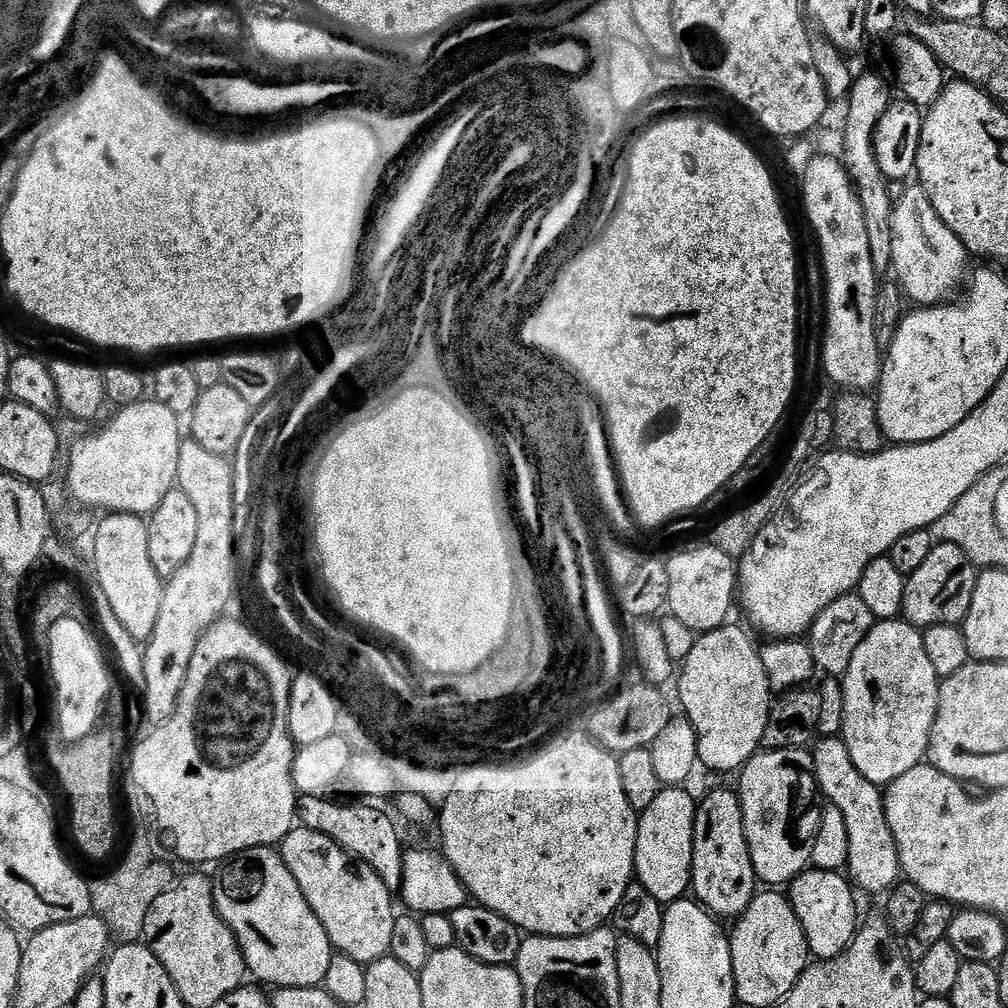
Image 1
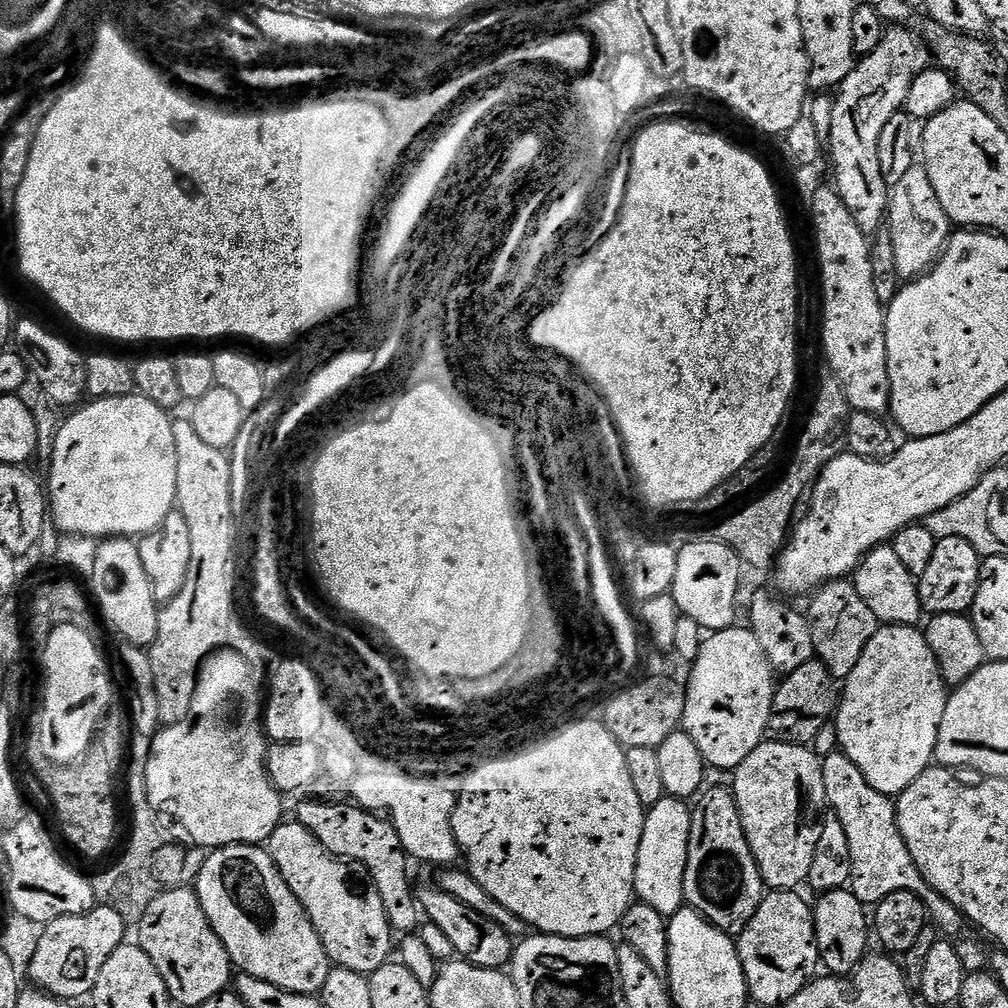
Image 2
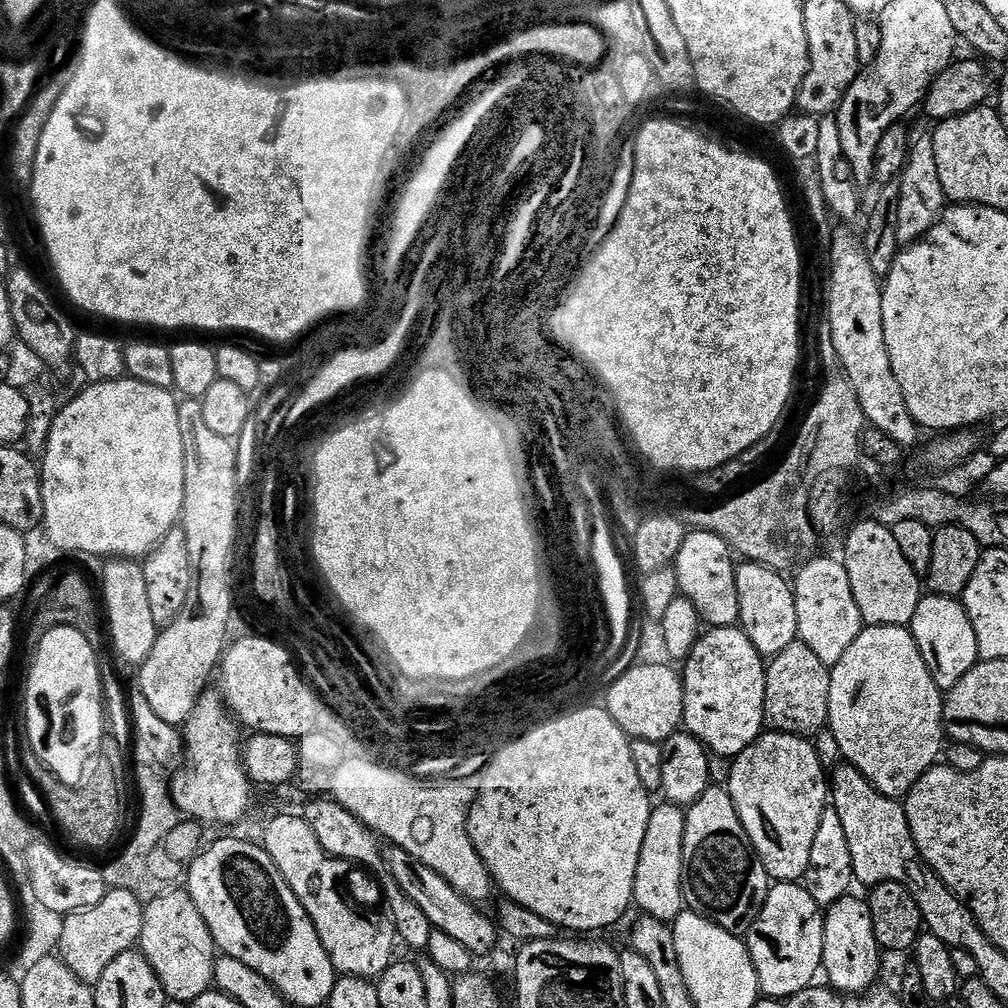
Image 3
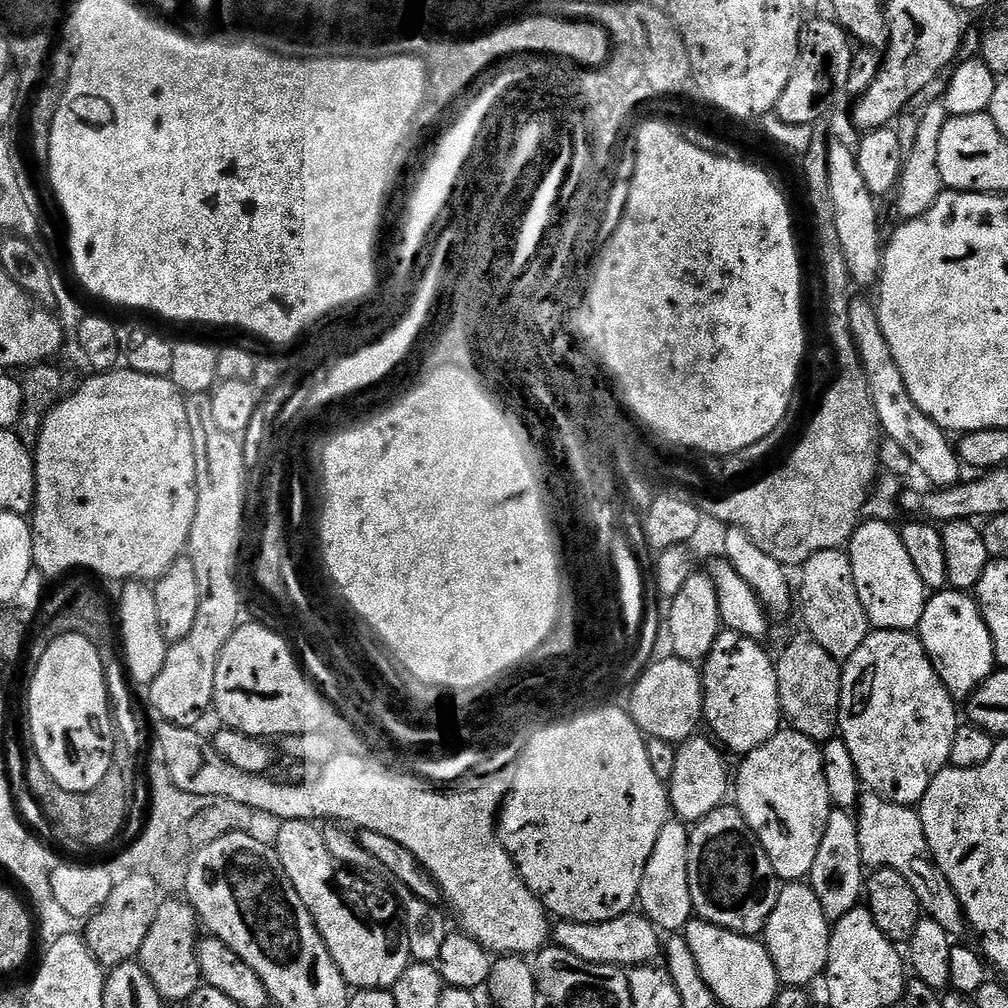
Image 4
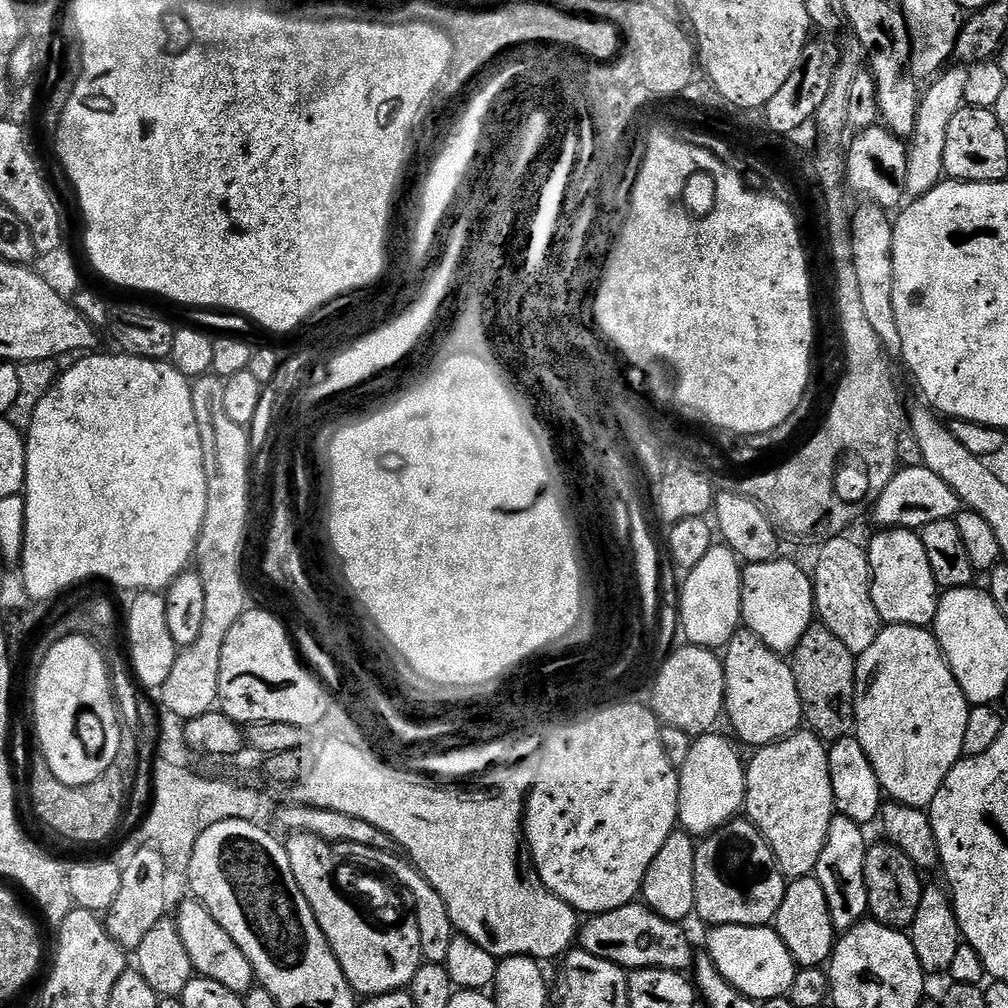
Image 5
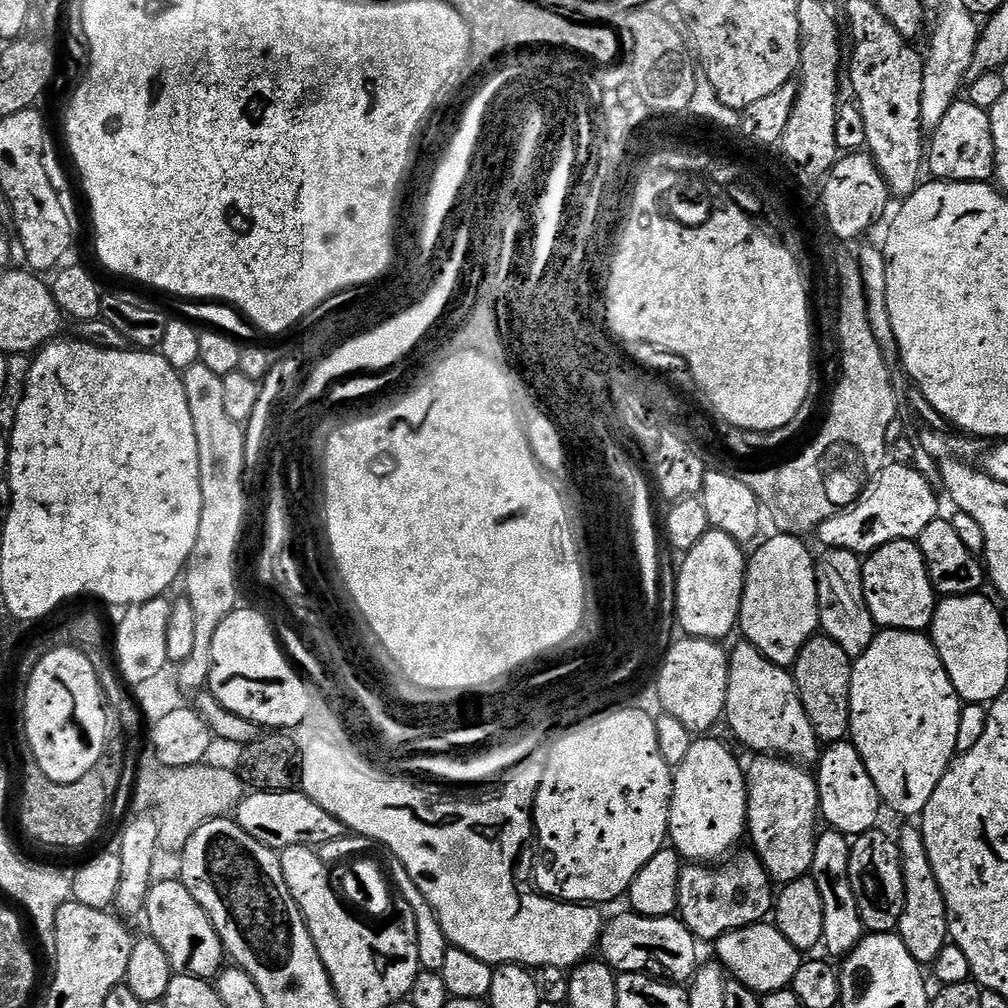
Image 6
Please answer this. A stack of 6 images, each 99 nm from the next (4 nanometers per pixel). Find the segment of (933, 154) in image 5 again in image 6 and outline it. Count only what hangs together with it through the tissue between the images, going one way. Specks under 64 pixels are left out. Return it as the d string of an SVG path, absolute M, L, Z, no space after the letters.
M959 2L945 3L944 7L939 9L937 16L940 17L932 28L932 49L924 56L924 77L922 78L920 122L928 130L935 130L938 127L942 118L946 118L946 112L950 110L950 106L955 104L961 95L982 31L981 21Z

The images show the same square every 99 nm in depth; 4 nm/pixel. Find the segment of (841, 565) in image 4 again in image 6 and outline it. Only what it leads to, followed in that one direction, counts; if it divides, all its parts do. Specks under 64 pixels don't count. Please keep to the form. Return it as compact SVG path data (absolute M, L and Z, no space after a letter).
M834 548L823 554L825 556L819 557L816 566L820 628L823 635L838 642L838 646L842 646L842 650L846 650L848 656L855 658L868 649L878 631L878 626L872 620L870 610L866 606L864 565L861 557L846 550Z

